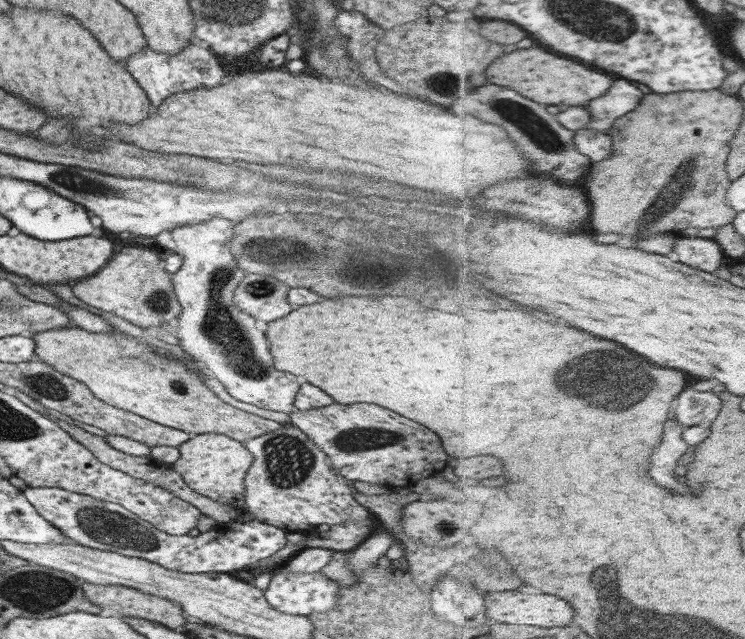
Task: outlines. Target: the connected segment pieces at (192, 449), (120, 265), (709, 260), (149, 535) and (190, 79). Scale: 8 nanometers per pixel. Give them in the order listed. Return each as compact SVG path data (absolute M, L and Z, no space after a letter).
M199 434L192 435L183 442L179 451L180 458L172 464L173 470L182 475L192 490L212 500L226 503L239 515L246 513L244 479L252 464L252 454L243 443L224 434Z
M124 248L96 276L78 282L73 293L78 303L113 312L143 329L166 326L177 321L181 306L174 292L171 274L162 268L162 264L162 258L152 250Z
M678 234L673 251L673 256L679 258L680 262L711 273L720 272L728 258L723 246L715 238L693 238Z
M27 487L23 493L38 514L71 539L73 544L140 558L181 573L230 573L233 570L246 570L287 546L286 531L264 524L258 518L248 522L233 520L228 525L217 523L212 530L194 538L188 535L172 536L157 530L148 521L113 502L54 487Z
M192 41L184 51L178 52L178 55L156 52L146 46L146 49L136 52L128 59L126 70L147 94L153 109L160 107L168 97L179 92L220 86L224 76L228 76L228 72L222 68L212 50L196 46Z

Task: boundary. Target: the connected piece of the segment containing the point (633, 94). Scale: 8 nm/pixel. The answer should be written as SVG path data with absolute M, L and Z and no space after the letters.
M618 80L616 86L608 92L608 96L598 98L596 102L590 104L590 110L594 114L594 122L591 122L587 128L596 128L596 130L610 134L610 128L614 122L630 112L634 112L644 98L644 92L630 80Z

